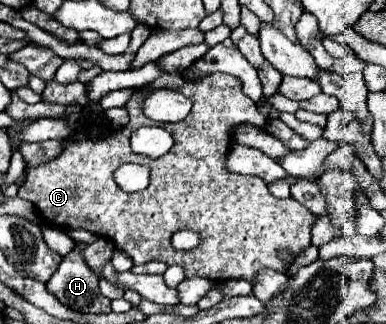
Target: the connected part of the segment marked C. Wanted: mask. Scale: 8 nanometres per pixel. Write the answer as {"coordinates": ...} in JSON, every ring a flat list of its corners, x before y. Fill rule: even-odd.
{"coordinates":[[223,72,195,82,185,80,183,74,161,74,153,82,153,88,181,90,193,102,185,120,162,124,175,141,165,156,141,156,129,146,131,132,141,126,158,125,145,118,141,110,143,96,135,94,125,106,131,116,127,126,121,130,93,126,83,142,67,142,61,156,27,170,27,182,19,188,19,198,33,202,45,224,85,228,97,236,105,236,129,254,135,264,161,260,167,266,181,266,187,278,201,276,211,282,229,278,253,282,255,274,263,268,287,272,287,264,279,260,277,252,289,250,295,258,299,250,307,248,315,216,293,198,281,200,269,194,261,178,229,174,225,170,233,128,241,122,263,128,267,122,257,104,243,94,241,80],[125,162,151,168,151,184,145,190,127,194,115,184,113,172],[179,230,197,232,201,238,197,248,177,252,171,246,171,236]]}

